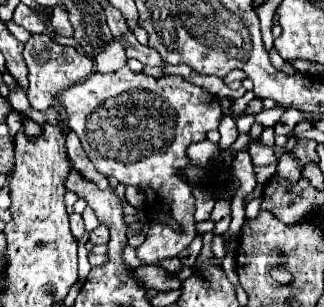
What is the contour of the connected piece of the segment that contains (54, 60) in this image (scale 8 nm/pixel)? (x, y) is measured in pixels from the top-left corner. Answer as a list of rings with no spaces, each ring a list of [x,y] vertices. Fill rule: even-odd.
[[[45,33],[31,35],[27,39],[23,57],[25,57],[27,69],[29,69],[29,91],[27,91],[27,97],[29,97],[31,105],[33,105],[33,109],[45,111],[49,107],[57,107],[57,111],[61,115],[61,123],[67,125],[65,123],[65,109],[61,107],[61,103],[57,103],[55,95],[57,95],[57,91],[63,91],[65,87],[69,87],[73,83],[85,81],[91,75],[91,71],[93,71],[93,59],[85,57],[85,53],[81,53],[81,51],[77,51],[73,47],[57,45]]]

